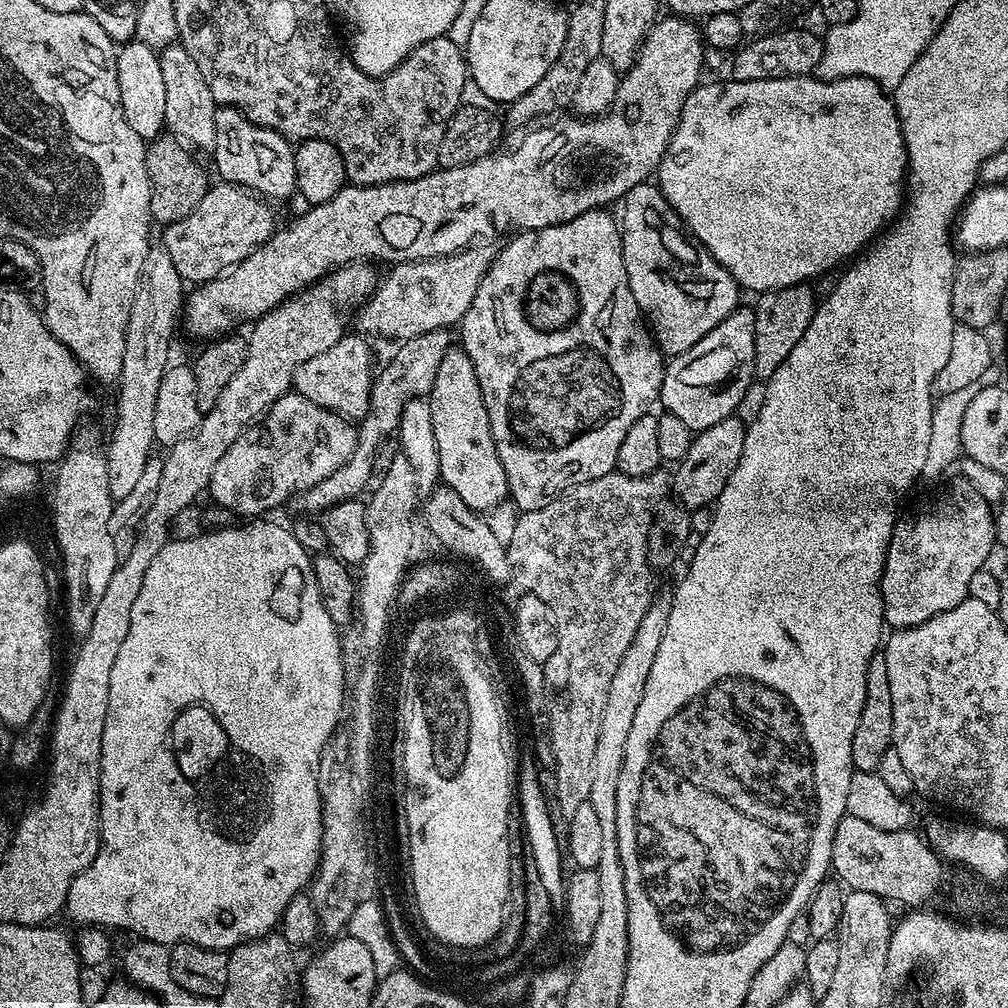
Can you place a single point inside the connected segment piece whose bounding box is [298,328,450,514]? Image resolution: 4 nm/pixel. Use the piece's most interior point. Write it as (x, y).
(410, 374)

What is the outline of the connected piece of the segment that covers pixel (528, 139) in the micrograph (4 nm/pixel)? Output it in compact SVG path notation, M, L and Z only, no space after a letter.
M684 18L668 19L672 20L661 19L659 22L653 24L652 29L650 29L650 31L648 32L648 37L646 37L644 40L644 45L640 48L640 54L636 57L635 64L633 64L627 72L623 73L620 85L618 86L618 90L616 91L616 97L614 98L614 102L612 103L611 108L609 108L603 116L593 116L591 118L571 118L572 120L558 120L562 118L553 119L553 124L544 124L541 126L541 128L533 127L531 130L525 131L523 133L523 135L525 136L522 137L521 140L518 141L517 144L509 150L509 152L500 152L501 150L496 150L487 156L483 156L481 160L475 160L474 162L470 162L466 166L458 166L457 168L440 168L439 170L435 172L430 172L428 173L428 175L423 176L422 178L418 178L417 180L400 180L397 184L345 186L340 193L338 193L334 198L330 198L329 200L327 200L325 204L318 204L309 207L307 209L309 212L306 213L305 216L300 216L297 218L297 220L290 221L289 224L285 226L285 228L284 225L277 227L276 231L272 233L271 238L266 241L266 243L260 244L257 248L254 249L253 252L250 253L250 255L246 257L246 259L238 262L236 265L234 265L234 267L228 269L227 272L221 272L220 275L214 277L212 280L206 280L202 284L195 285L195 287L193 287L191 291L187 293L186 299L182 304L183 331L185 328L185 330L188 331L190 335L197 336L197 338L200 339L200 342L207 341L209 338L219 338L233 331L232 323L234 323L235 320L244 319L248 320L247 322L255 322L259 320L261 316L264 316L266 313L271 312L272 309L278 307L279 304L284 303L285 300L303 292L305 288L315 284L316 281L320 280L324 276L327 276L329 272L345 264L354 264L357 262L377 262L376 260L392 260L388 262L407 262L409 260L437 260L440 256L453 256L454 253L462 251L463 248L469 247L477 243L477 241L479 241L481 238L488 238L484 236L492 236L495 234L495 232L504 232L507 230L507 228L516 228L512 230L531 230L533 228L545 228L546 226L554 226L555 224L561 224L562 222L566 222L567 220L573 220L574 218L578 218L582 214L586 214L587 212L589 212L590 210L594 210L595 208L603 209L605 206L612 206L608 204L614 203L615 200L616 203L623 201L624 195L628 193L630 189L632 189L634 186L638 186L639 184L645 183L645 181L647 181L649 177L651 177L648 175L650 175L651 172L653 175L653 173L655 173L657 169L659 169L660 163L662 162L662 158L664 157L664 155L666 154L666 150L668 149L668 144L672 141L672 135L674 134L674 130L676 129L676 127L678 126L678 122L680 121L680 115L682 114L682 110L684 109L684 103L686 102L686 98L691 94L691 92L694 91L695 88L697 88L697 86L701 83L702 80L702 77L700 77L700 71L702 71L704 68L704 52L706 53L706 45L702 39L701 33L698 31L697 25L695 28L695 26L692 25L695 23L689 22L687 19Z

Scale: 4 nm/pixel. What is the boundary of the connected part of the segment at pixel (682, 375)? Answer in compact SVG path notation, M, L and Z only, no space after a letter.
M737 306L724 321L718 322L718 326L706 334L706 338L667 361L658 397L659 403L664 403L664 412L674 414L674 418L686 422L693 433L698 433L737 411L736 407L743 402L756 375L755 317L751 307Z

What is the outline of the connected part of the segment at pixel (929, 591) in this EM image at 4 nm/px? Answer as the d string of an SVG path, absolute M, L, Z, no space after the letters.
M971 486L956 488L953 492L946 493L937 504L930 505L925 512L918 513L913 520L904 521L904 518L897 519L896 529L892 531L888 553L884 559L884 573L882 574L882 582L880 583L880 593L882 594L882 602L884 603L885 625L892 630L913 628L930 618L934 618L938 614L942 614L946 610L954 610L954 606L958 606L963 600L969 599L968 587L970 586L970 578L974 578L974 574L978 574L978 570L989 563L987 561L988 555L992 552L992 544L995 545L996 543L996 522L993 509Z

